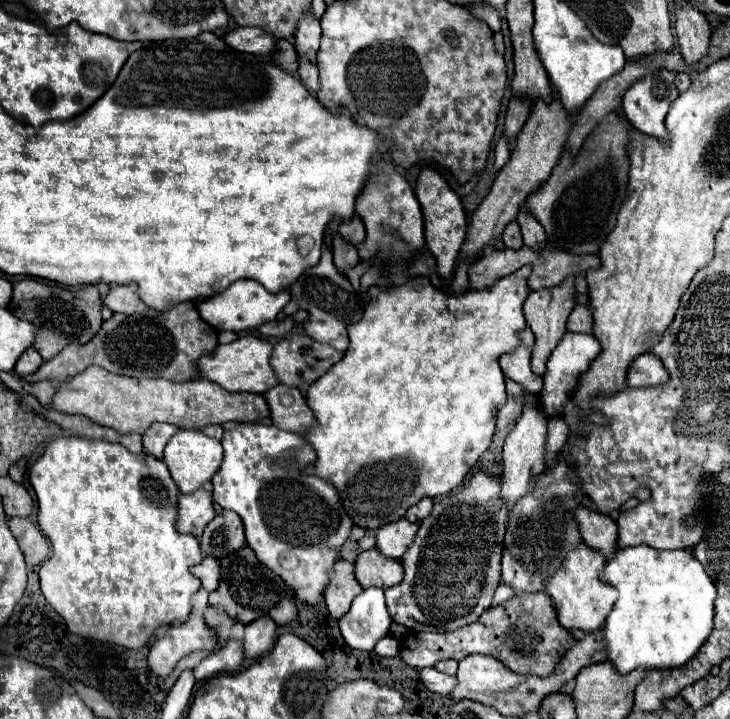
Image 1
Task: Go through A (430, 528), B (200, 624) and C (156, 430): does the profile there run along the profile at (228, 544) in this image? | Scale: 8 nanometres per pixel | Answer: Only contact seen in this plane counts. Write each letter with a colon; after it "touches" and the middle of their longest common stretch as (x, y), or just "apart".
A: apart
B: apart
C: apart

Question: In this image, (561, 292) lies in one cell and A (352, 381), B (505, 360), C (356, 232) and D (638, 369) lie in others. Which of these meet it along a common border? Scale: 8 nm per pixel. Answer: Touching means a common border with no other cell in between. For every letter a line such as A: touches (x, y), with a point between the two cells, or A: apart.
A: touches (522, 309)
B: touches (531, 365)
C: apart
D: apart

